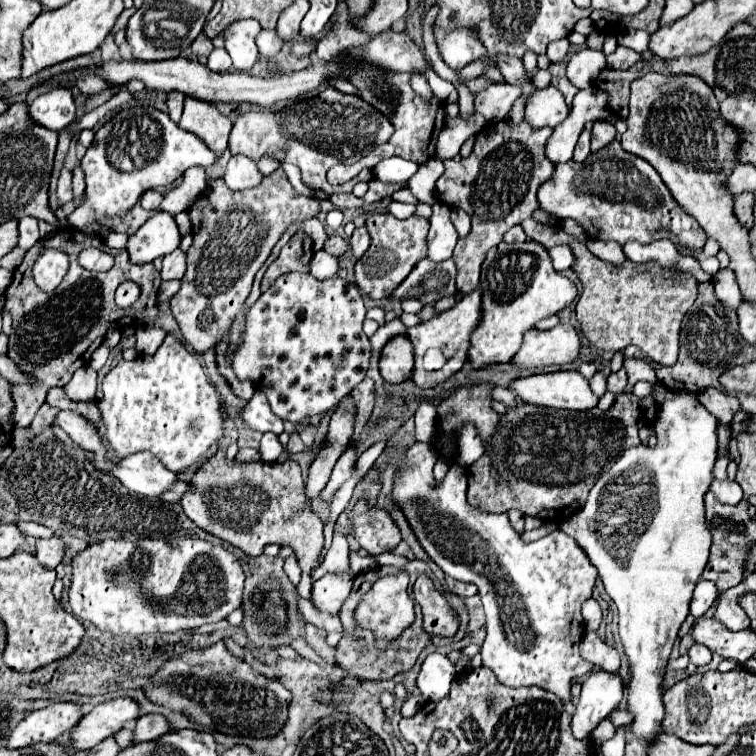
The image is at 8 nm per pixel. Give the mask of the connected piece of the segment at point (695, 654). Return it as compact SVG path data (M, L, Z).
M694 643L694 645L690 647L690 651L688 651L688 657L690 657L690 661L692 661L694 665L702 667L702 665L708 665L708 663L710 663L712 653L710 653L708 647L704 647L704 645L700 645L700 643Z

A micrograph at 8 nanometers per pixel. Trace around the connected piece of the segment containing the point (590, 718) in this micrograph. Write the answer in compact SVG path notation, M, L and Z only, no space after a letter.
M604 669L592 671L582 685L580 703L572 715L574 737L590 737L590 731L596 729L596 725L606 719L612 709L618 707L624 697L624 689L626 685L620 675L608 673Z

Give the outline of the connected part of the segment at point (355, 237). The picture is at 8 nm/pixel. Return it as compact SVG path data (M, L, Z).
M356 227L348 243L350 243L350 251L352 251L352 255L358 259L358 257L368 249L368 245L370 245L368 231L366 231L364 227Z

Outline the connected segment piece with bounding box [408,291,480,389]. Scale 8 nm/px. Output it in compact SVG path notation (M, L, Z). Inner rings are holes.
M472 291L470 295L464 295L448 311L442 311L442 313L434 315L432 319L422 321L416 327L408 329L408 337L414 345L414 359L416 359L412 381L420 389L428 389L428 387L434 387L436 383L446 381L452 373L462 369L462 365L468 359L470 337L472 337L472 329L476 329L476 325L480 325L480 291ZM428 351L436 351L438 363L434 363L434 361L430 361L430 357L426 357Z

